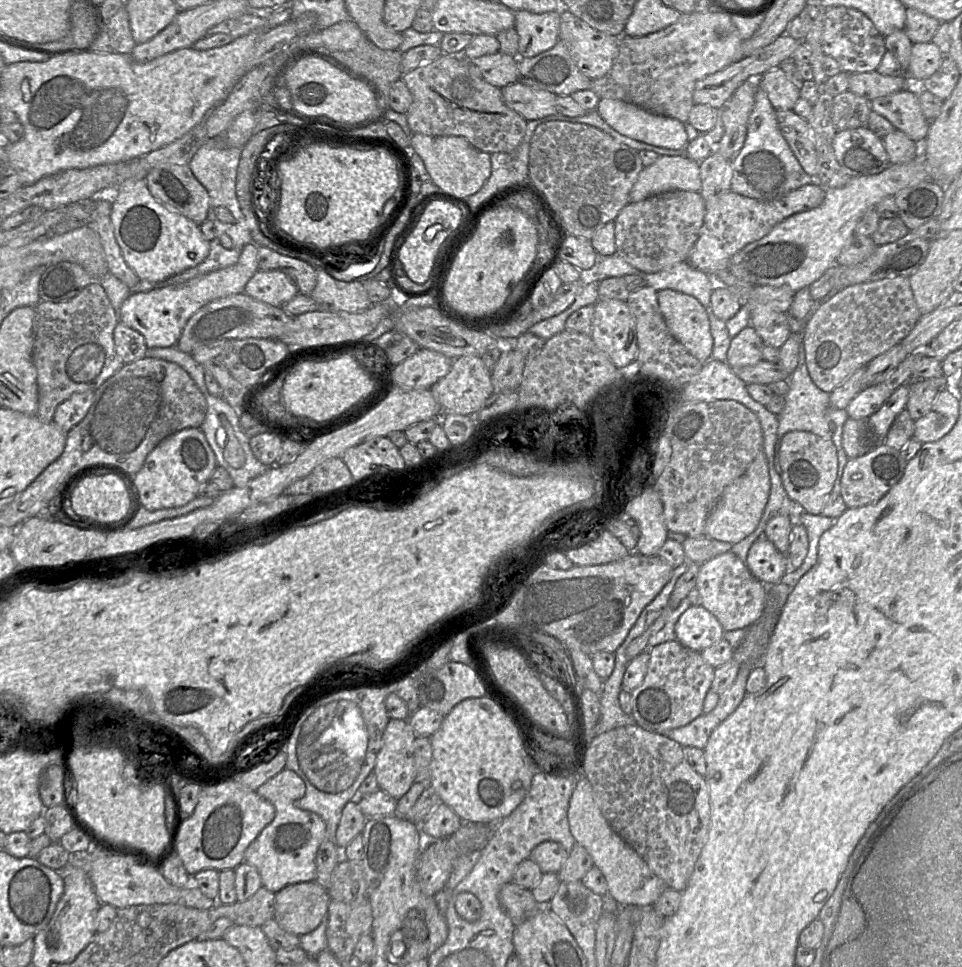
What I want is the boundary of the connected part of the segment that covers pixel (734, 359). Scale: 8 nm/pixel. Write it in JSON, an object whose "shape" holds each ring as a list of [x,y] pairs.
{"shape":[[[748,325],[731,339],[726,362],[732,368],[753,366],[762,360],[763,345],[752,325]]]}

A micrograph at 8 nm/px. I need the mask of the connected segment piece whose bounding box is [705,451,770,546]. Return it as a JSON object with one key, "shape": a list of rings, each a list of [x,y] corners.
{"shape":[[[760,451],[745,473],[723,491],[706,519],[705,535],[712,540],[728,542],[732,546],[750,535],[758,526],[770,494],[767,458]]]}

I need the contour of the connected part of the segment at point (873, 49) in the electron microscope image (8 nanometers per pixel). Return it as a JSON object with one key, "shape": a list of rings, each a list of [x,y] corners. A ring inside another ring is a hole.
{"shape":[[[836,6],[827,8],[822,32],[822,49],[825,55],[833,57],[841,71],[852,73],[877,70],[883,55],[887,51],[883,37],[872,21],[854,8]]]}

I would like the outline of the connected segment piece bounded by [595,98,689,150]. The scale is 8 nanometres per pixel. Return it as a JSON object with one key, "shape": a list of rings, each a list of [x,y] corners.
{"shape":[[[600,98],[595,109],[603,120],[620,134],[667,149],[681,149],[688,144],[684,123],[678,119],[652,113],[635,104],[612,98]]]}

